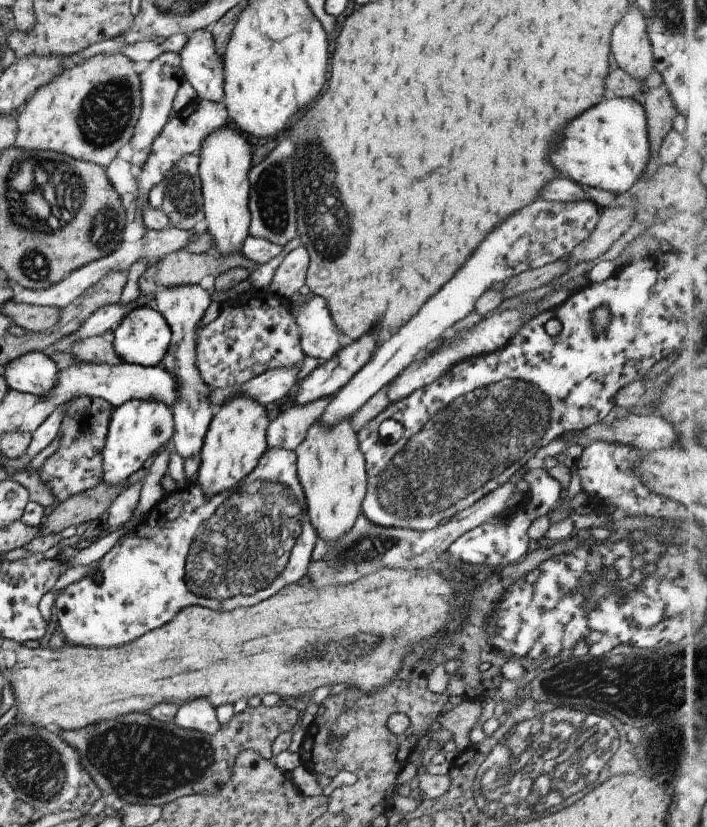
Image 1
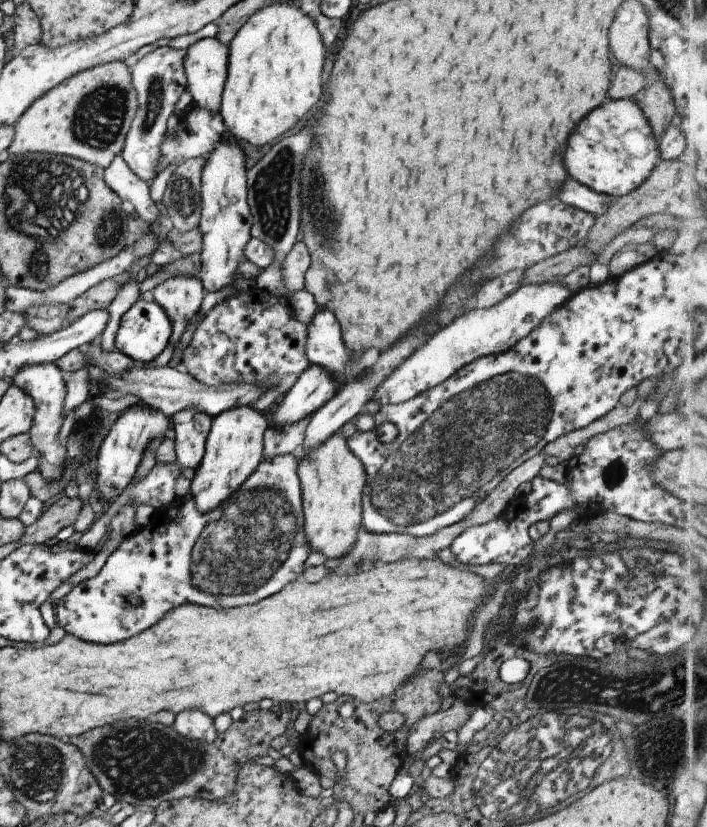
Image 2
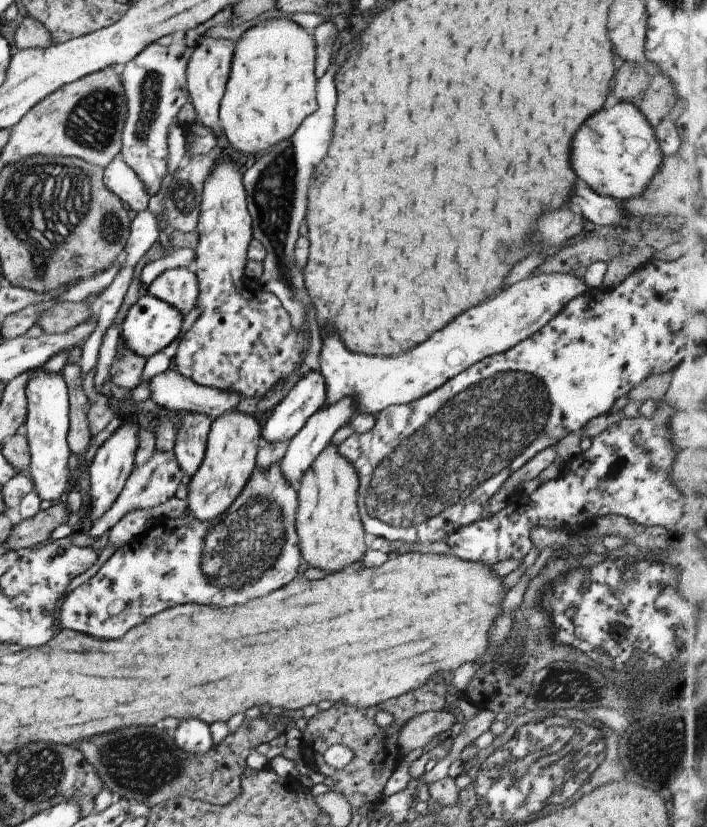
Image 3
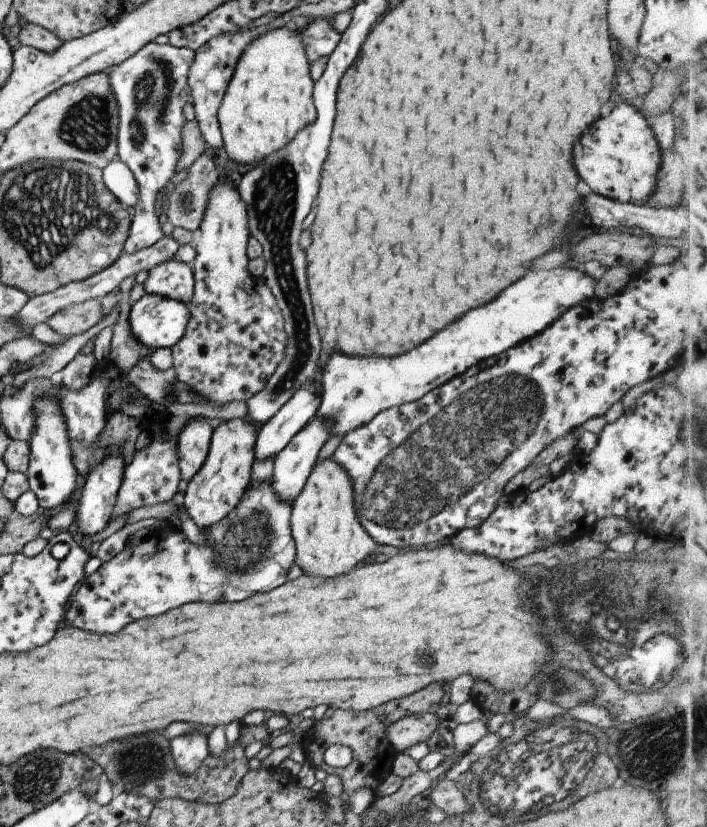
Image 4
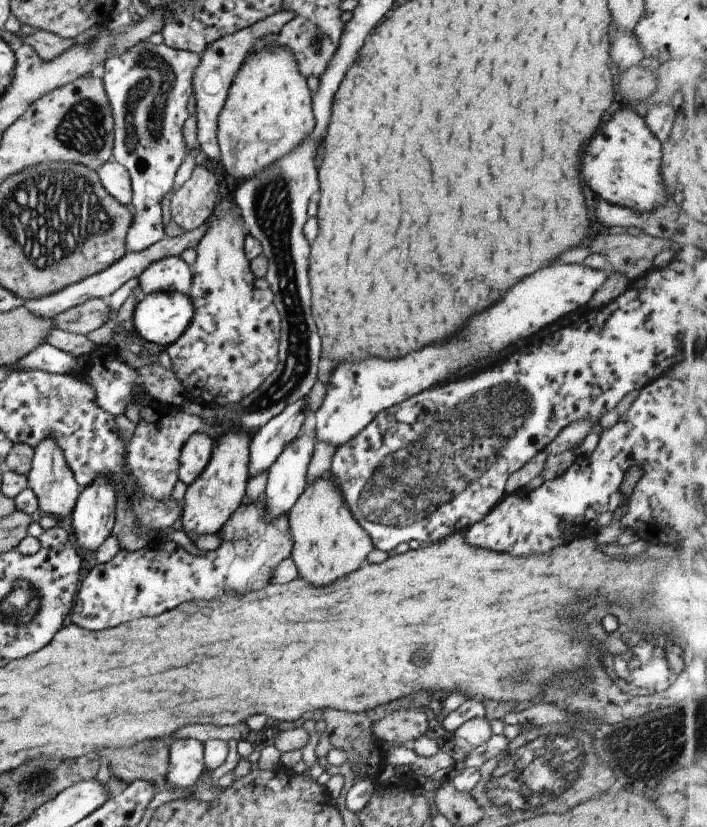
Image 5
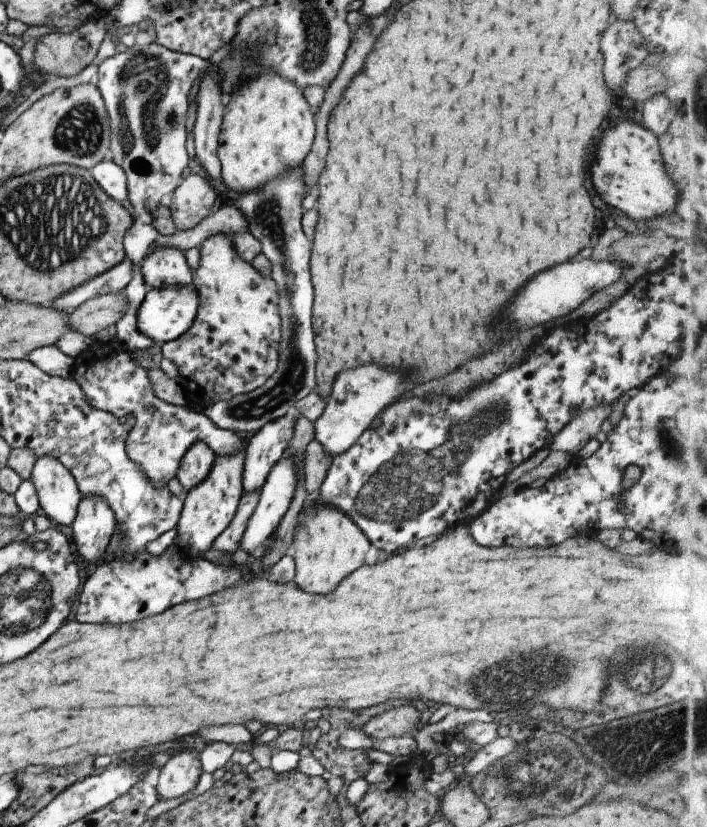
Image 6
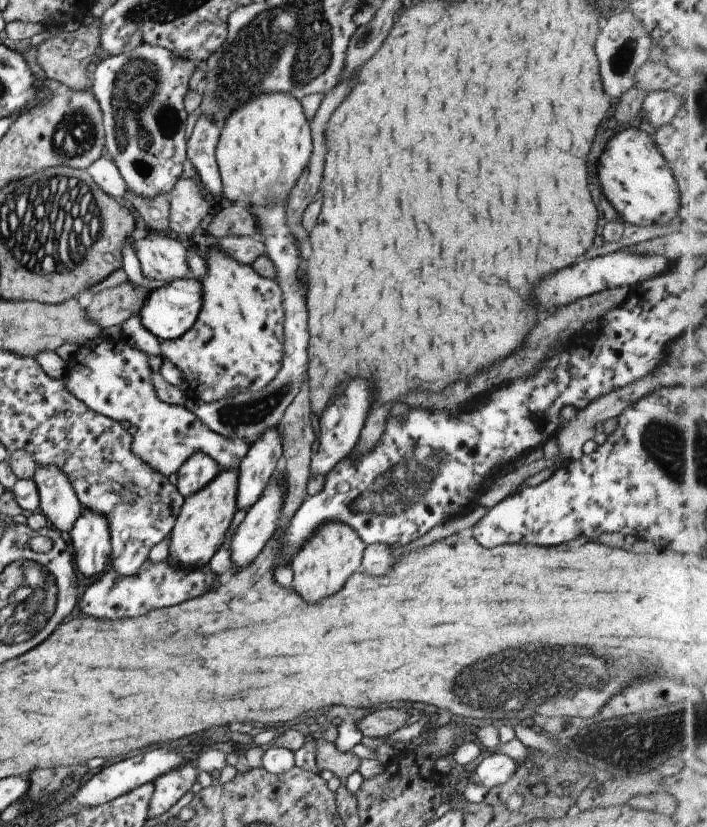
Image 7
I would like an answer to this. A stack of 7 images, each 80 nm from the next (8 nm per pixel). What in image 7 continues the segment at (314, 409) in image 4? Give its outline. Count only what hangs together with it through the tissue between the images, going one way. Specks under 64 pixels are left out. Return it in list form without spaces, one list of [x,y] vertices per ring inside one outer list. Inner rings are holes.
[[[276,427],[267,428],[250,443],[238,466],[237,508],[250,508],[259,498],[283,460],[281,436]]]

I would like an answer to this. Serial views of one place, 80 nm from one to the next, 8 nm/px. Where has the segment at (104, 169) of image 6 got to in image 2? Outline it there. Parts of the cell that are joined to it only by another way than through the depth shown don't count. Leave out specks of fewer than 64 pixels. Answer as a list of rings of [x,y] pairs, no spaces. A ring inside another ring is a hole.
[[[118,154],[111,160],[111,163],[105,168],[104,178],[106,184],[124,200],[129,200],[134,205],[134,210],[138,216],[146,223],[152,224],[158,220],[160,210],[156,203],[152,201],[149,193],[149,185],[142,180]]]

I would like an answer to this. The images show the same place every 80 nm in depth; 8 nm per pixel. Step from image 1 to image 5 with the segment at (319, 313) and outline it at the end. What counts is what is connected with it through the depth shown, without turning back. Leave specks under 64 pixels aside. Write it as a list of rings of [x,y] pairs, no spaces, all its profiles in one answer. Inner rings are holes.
[[[578,263],[548,266],[538,270],[538,278],[536,274],[530,274],[522,282],[512,286],[504,294],[502,302],[496,302],[492,308],[466,320],[466,326],[456,336],[444,342],[430,344],[396,360],[366,358],[366,362],[340,362],[330,376],[324,402],[316,412],[316,440],[332,444],[336,448],[346,445],[346,442],[358,436],[386,408],[400,404],[420,394],[422,390],[452,378],[454,372],[466,368],[468,364],[472,366],[474,362],[502,350],[506,350],[504,354],[507,353],[511,347],[541,333],[541,330],[567,314],[587,306],[607,274],[608,270],[597,271]]]

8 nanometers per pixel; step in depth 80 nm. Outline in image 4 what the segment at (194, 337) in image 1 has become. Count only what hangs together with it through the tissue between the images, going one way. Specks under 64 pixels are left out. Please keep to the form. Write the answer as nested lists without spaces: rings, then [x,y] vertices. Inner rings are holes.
[[[166,261],[150,269],[144,283],[147,293],[176,299],[184,304],[192,300],[195,278],[190,264]],[[192,420],[185,424],[177,440],[177,454],[181,477],[187,482],[201,469],[208,456],[212,426],[206,420]]]

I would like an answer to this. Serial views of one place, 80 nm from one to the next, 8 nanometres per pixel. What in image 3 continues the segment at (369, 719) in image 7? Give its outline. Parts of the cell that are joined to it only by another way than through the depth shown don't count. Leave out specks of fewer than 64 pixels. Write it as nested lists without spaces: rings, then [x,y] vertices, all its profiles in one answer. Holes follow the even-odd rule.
[[[428,711],[411,718],[400,731],[398,744],[402,755],[416,748],[425,749],[434,738],[450,729],[457,728],[462,720],[450,711]]]

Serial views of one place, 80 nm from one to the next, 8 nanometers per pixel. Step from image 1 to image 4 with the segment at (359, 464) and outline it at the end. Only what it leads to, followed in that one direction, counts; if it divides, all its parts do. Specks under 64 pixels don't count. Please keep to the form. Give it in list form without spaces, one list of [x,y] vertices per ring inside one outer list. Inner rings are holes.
[[[332,457],[325,458],[314,465],[302,490],[292,501],[291,529],[295,540],[295,564],[302,568],[304,574],[316,574],[316,576],[326,576],[326,578],[340,576],[346,573],[346,570],[362,564],[364,558],[376,550],[375,540],[365,531],[359,521],[353,498],[351,478],[342,465],[339,465]]]

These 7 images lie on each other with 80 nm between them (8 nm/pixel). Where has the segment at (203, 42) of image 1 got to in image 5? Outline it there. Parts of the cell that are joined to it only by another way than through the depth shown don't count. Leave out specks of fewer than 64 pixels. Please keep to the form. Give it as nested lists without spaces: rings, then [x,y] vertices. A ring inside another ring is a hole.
[[[282,9],[259,20],[251,27],[240,29],[234,34],[224,35],[222,38],[216,39],[204,49],[202,54],[199,54],[200,62],[194,69],[192,77],[193,95],[196,99],[195,117],[197,118],[197,137],[200,143],[200,151],[204,152],[209,159],[218,161],[221,158],[217,133],[218,117],[224,106],[223,102],[227,97],[228,89],[236,73],[240,70],[241,64],[256,42],[269,34],[278,34],[284,28],[284,25],[294,17],[295,14],[292,11]]]

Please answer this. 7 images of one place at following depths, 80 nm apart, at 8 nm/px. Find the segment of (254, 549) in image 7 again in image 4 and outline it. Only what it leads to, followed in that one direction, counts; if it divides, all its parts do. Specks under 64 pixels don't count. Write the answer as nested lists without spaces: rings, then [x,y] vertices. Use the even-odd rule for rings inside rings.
[[[318,414],[277,454],[273,464],[273,473],[270,482],[273,484],[277,495],[285,501],[293,501],[302,490],[303,484],[308,480],[320,449],[330,438],[333,424],[328,419],[319,417]]]

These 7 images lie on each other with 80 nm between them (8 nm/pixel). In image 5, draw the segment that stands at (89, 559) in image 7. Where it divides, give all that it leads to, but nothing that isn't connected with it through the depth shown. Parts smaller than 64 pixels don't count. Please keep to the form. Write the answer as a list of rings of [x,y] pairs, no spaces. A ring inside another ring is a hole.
[[[100,476],[83,488],[72,511],[72,528],[78,545],[96,552],[111,536],[115,524],[117,500],[114,484]]]

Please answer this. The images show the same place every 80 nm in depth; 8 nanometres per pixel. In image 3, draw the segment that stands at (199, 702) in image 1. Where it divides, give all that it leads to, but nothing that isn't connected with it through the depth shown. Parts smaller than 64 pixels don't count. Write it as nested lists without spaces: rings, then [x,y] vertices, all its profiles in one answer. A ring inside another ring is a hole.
[[[200,718],[180,720],[176,730],[176,744],[188,754],[204,754],[214,744],[210,726]]]

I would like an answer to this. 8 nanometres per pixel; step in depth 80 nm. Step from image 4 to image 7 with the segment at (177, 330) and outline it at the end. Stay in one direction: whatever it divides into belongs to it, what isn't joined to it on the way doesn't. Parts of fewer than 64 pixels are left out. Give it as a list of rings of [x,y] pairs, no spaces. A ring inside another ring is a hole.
[[[195,278],[178,279],[149,292],[139,312],[142,326],[162,340],[182,336],[197,321],[203,301],[200,281]]]

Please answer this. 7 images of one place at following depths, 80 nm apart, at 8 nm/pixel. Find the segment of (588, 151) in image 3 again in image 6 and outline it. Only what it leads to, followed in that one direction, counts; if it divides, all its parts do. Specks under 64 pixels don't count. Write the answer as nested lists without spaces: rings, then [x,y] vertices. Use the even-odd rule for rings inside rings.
[[[632,119],[620,120],[604,132],[596,148],[596,158],[590,164],[590,174],[604,203],[639,225],[675,212],[677,190],[665,171],[657,136]]]

